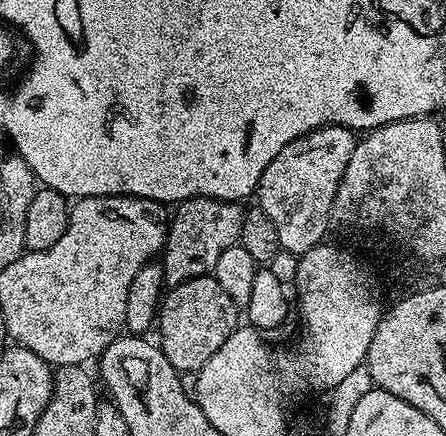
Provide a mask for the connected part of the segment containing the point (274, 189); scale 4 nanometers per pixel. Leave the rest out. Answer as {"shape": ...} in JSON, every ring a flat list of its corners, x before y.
{"shape":[[321,126,282,148,266,166,254,196,257,207,274,220,274,228,283,238,283,249,295,251,296,242,309,247,325,241,334,196,357,141,355,133,345,126]]}

